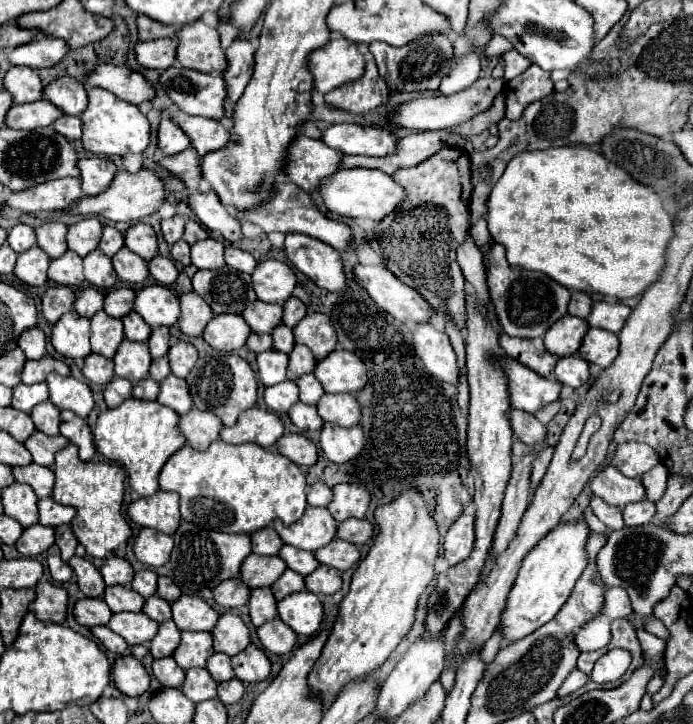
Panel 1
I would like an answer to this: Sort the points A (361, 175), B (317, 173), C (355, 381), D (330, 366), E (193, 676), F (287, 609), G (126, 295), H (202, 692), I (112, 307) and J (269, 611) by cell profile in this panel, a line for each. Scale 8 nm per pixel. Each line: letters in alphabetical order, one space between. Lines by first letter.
A
B
C D
E H
F
G I
J

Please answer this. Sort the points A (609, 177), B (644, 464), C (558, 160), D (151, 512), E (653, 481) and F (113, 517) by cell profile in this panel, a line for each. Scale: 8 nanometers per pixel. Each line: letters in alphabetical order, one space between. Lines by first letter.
A C
B
D
E
F

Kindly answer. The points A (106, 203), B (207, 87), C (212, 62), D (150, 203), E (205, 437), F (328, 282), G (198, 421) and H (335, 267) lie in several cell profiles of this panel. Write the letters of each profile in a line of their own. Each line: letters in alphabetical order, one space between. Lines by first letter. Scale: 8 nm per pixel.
A D
B
C
E G
F H

